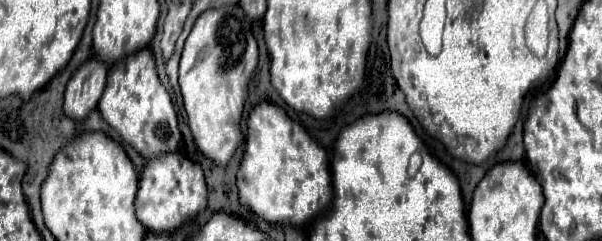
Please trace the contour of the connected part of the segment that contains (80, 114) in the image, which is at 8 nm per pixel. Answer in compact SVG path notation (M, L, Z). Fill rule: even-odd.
M93 56L71 76L65 88L65 116L69 116L71 120L85 120L97 108L107 72L107 66Z

